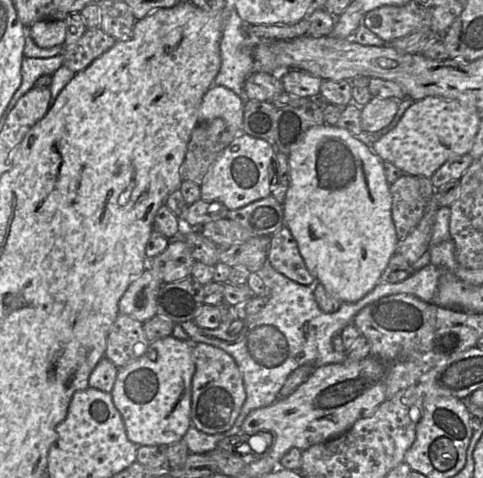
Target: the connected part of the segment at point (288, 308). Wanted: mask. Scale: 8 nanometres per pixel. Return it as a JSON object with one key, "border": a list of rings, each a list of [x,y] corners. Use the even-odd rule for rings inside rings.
{"border":[[[268,260],[256,272],[265,287],[270,287],[270,295],[264,307],[256,314],[245,317],[244,327],[237,335],[230,335],[220,328],[206,329],[197,326],[194,321],[180,325],[191,343],[205,343],[222,349],[237,364],[243,378],[246,399],[233,426],[223,433],[206,434],[191,425],[183,442],[189,452],[203,454],[213,451],[223,439],[236,435],[247,415],[258,408],[270,406],[277,400],[278,394],[289,375],[298,367],[309,364],[320,367],[327,364],[342,363],[347,359],[347,352],[337,352],[332,346],[332,338],[353,324],[357,313],[365,306],[390,295],[410,294],[431,303],[436,292],[440,270],[428,264],[398,283],[378,283],[368,294],[355,303],[343,302],[333,313],[323,312],[317,305],[311,286],[292,281],[277,272]]]}

